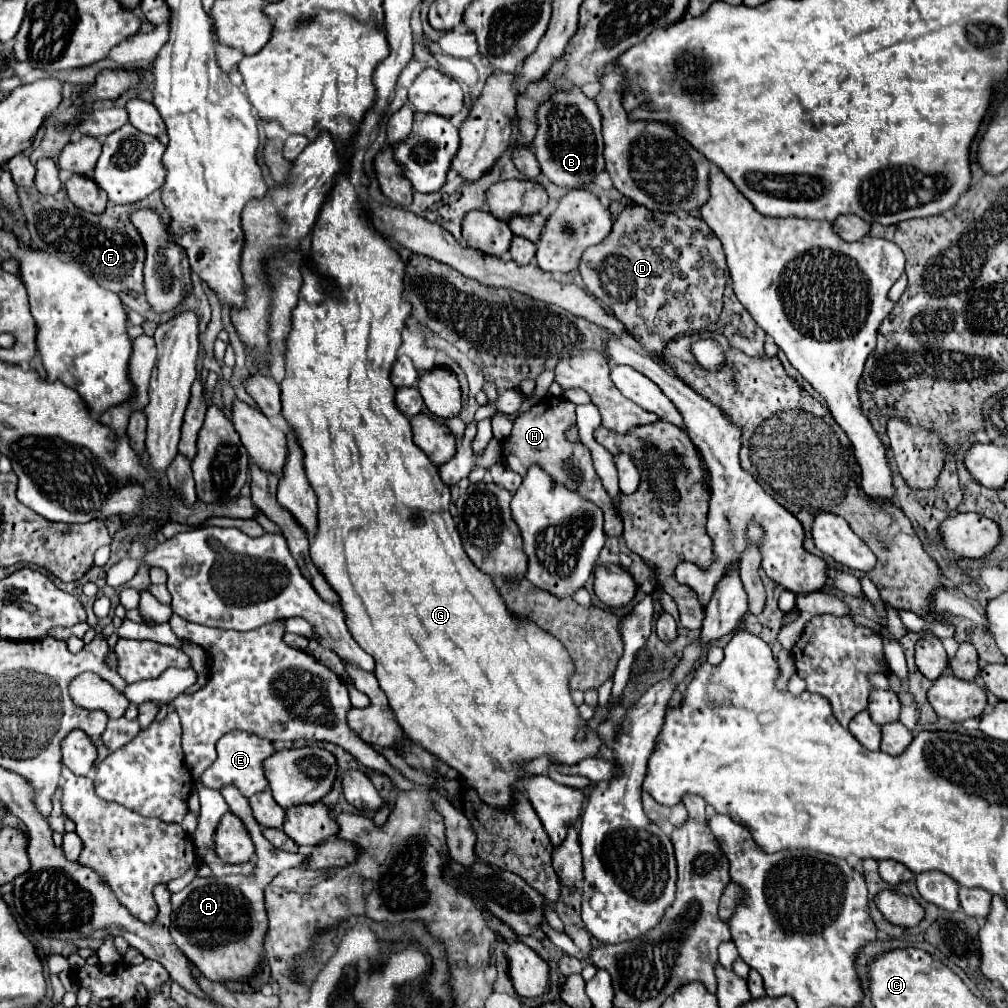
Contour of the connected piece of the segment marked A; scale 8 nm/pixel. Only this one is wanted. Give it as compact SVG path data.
M223 786L219 792L229 804L229 810L241 816L255 842L257 868L251 876L193 878L193 882L187 884L181 892L171 894L173 914L169 932L179 950L199 968L203 976L209 976L209 980L247 982L259 972L263 964L263 942L269 930L263 890L285 868L303 866L305 854L289 854L273 848L273 844L269 844L269 840L265 840L265 836L261 834L261 826L257 824L257 820L253 820L247 798L241 796L241 792L237 792L237 788L233 786Z

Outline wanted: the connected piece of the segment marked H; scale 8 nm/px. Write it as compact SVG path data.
M545 396L541 402L535 404L531 410L517 416L511 436L501 442L503 444L503 460L507 462L507 466L511 470L515 470L521 476L525 476L525 472L533 464L541 466L555 484L565 484L567 488L573 488L573 492L581 492L581 496L585 496L585 500L597 504L603 510L607 536L615 536L615 538L623 536L621 518L619 518L617 510L613 508L611 496L607 494L605 486L601 484L599 474L595 472L591 450L581 440L571 442L565 436L565 432L575 426L575 408L577 406L573 402L569 404L569 400L563 396Z

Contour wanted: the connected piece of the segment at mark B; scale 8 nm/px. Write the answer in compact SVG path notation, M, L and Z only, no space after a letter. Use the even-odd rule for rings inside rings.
M573 88L571 92L557 92L549 102L545 102L539 108L537 124L539 124L539 128L537 128L537 136L535 136L535 142L533 142L533 150L535 150L537 162L541 164L541 172L551 182L555 182L557 186L563 186L563 188L569 188L569 190L573 190L573 188L589 188L593 184L595 176L605 170L601 114L599 114L597 104L593 100L589 100L579 88Z

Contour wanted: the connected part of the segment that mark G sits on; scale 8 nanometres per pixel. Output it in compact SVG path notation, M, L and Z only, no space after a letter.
M343 174L341 178L337 178L337 182L335 182L335 186L333 186L333 190L331 190L331 200L327 200L323 206L321 206L321 212L319 212L319 216L317 216L317 222L315 222L315 226L313 226L313 242L311 242L311 252L309 252L309 258L313 260L313 264L315 264L315 268L321 272L321 274L325 274L327 278L333 278L337 284L339 284L339 288L341 288L341 298L337 300L337 298L329 298L325 292L323 292L323 288L319 286L319 280L317 280L317 274L311 274L309 270L305 270L303 272L303 286L301 286L301 292L299 292L299 302L297 302L297 306L293 308L293 324L291 324L291 332L289 332L289 338L287 338L287 354L285 354L285 378L283 378L283 392L281 392L281 416L285 418L285 422L289 424L289 428L293 430L293 434L295 434L295 438L297 438L297 442L299 442L299 446L301 446L301 450L303 450L303 468L305 468L305 476L307 476L307 480L309 480L309 484L311 484L311 488L315 490L315 494L317 494L317 506L319 506L319 530L317 530L317 538L313 540L313 544L311 544L311 558L313 558L313 564L317 566L317 570L325 576L325 580L327 580L327 584L337 592L337 596L339 596L339 602L341 602L341 608L343 608L343 612L345 612L345 618L347 618L347 628L349 628L349 632L351 632L351 636L357 640L357 644L367 652L367 654L371 654L373 658L375 658L375 676L377 676L377 680L379 680L379 686L381 686L381 690L387 694L387 698L389 698L389 706L393 708L393 712L395 712L395 718L397 718L397 722L401 724L401 728L403 728L403 732L407 734L407 738L411 740L411 742L415 742L415 744L419 744L421 748L425 748L425 750L429 750L431 754L435 754L439 760L443 760L443 762L447 762L451 768L455 768L459 774L461 774L461 778L465 780L463 784L465 786L471 786L471 788L475 788L477 790L477 794L479 794L479 798L485 802L485 804L489 804L489 806L495 806L495 808L507 808L509 804L511 804L511 786L515 786L517 782L519 782L519 778L521 778L521 770L517 768L521 762L525 762L525 760L533 760L533 758L539 758L541 754L547 754L551 760L555 760L555 762L559 762L559 764L577 764L579 760L583 760L583 758L587 758L587 756L595 756L595 752L599 750L599 738L593 734L593 732L587 732L587 738L583 740L583 742L575 742L573 738L575 738L575 734L577 734L577 730L579 728L583 728L585 726L585 720L581 720L579 718L579 712L577 712L577 706L573 704L573 700L571 700L571 694L569 694L569 686L567 686L567 678L569 678L569 674L573 672L573 664L571 664L571 658L569 658L569 654L565 652L565 648L563 648L563 644L561 642L557 642L551 634L545 634L541 628L537 628L537 624L529 624L529 622L523 622L523 620L515 620L509 612L507 612L507 608L505 608L505 602L501 600L501 596L499 596L499 592L497 592L497 588L495 588L495 584L493 584L493 580L489 580L491 576L487 576L487 574L483 574L481 570L477 570L475 566L473 566L473 562L469 560L469 556L465 554L465 550L463 550L463 546L461 546L461 538L459 538L459 532L457 532L457 528L455 528L455 522L453 522L453 516L449 514L449 502L451 502L451 494L449 494L449 488L441 482L441 478L439 478L439 472L437 472L437 466L433 466L433 462L427 458L427 454L421 450L421 448L417 448L415 444L413 444L413 440L411 440L411 426L409 426L409 418L407 416L401 416L401 412L395 408L395 386L391 384L391 380L389 380L389 372L391 372L391 366L393 366L393 362L395 362L395 354L397 354L397 348L401 346L401 328L405 326L405 320L409 318L409 314L411 314L411 306L401 298L401 292L403 292L403 276L405 276L405 264L403 264L403 260L399 258L399 254L389 246L389 242L381 236L381 234L377 234L371 226L369 226L369 220L365 220L367 216L365 216L365 212L363 212L363 206L361 206L361 202L359 202L359 196L357 196L357 192L355 192L355 188L351 186L351 182L347 180L347 174Z

